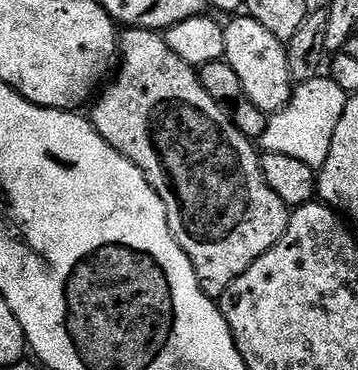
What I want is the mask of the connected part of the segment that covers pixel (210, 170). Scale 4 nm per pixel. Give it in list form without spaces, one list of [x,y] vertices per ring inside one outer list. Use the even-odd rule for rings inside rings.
[[[125,28],[120,33],[119,63],[116,65],[115,75],[100,89],[99,95],[92,101],[92,108],[91,123],[93,129],[116,152],[123,154],[130,160],[145,175],[147,182],[155,190],[155,194],[159,194],[159,198],[167,210],[167,222],[171,234],[175,238],[175,242],[179,242],[179,246],[187,254],[187,258],[191,258],[191,262],[195,266],[195,274],[201,283],[201,289],[206,294],[214,298],[222,296],[227,290],[227,286],[231,286],[231,282],[235,282],[235,278],[239,278],[239,274],[247,271],[258,258],[267,254],[267,250],[271,250],[271,246],[275,246],[275,242],[279,242],[279,238],[283,238],[283,234],[287,230],[291,209],[288,204],[283,202],[283,198],[279,198],[279,194],[275,194],[275,190],[271,190],[271,186],[267,186],[267,178],[263,178],[261,158],[254,141],[250,140],[248,136],[244,136],[231,122],[227,113],[222,110],[221,104],[215,102],[215,98],[211,98],[211,94],[207,94],[207,90],[203,90],[203,82],[198,69],[193,68],[187,62],[183,62],[183,58],[179,58],[179,54],[175,54],[175,50],[171,50],[167,46],[161,32],[152,32],[146,28]]]

